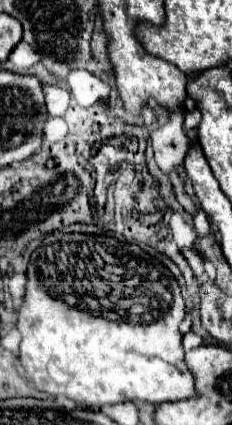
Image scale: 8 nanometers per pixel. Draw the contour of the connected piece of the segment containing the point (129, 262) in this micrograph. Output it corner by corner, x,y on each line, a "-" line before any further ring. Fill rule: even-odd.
91,233
47,235
41,241
41,245
31,253
29,267
27,267
25,297
21,307
17,309
17,329
21,333
19,361
25,369
25,375
33,381
35,389
45,391
49,395
65,395
85,407
101,407
107,403
123,403
123,401
137,401
137,403
147,401
159,405
163,401
189,399
191,395
195,395
195,385
193,385
193,375
183,363
183,347
181,347
181,331
179,331
179,323
183,321
183,317
185,317
185,301
175,277
161,261
157,261
137,245
129,245
107,235
91,235

